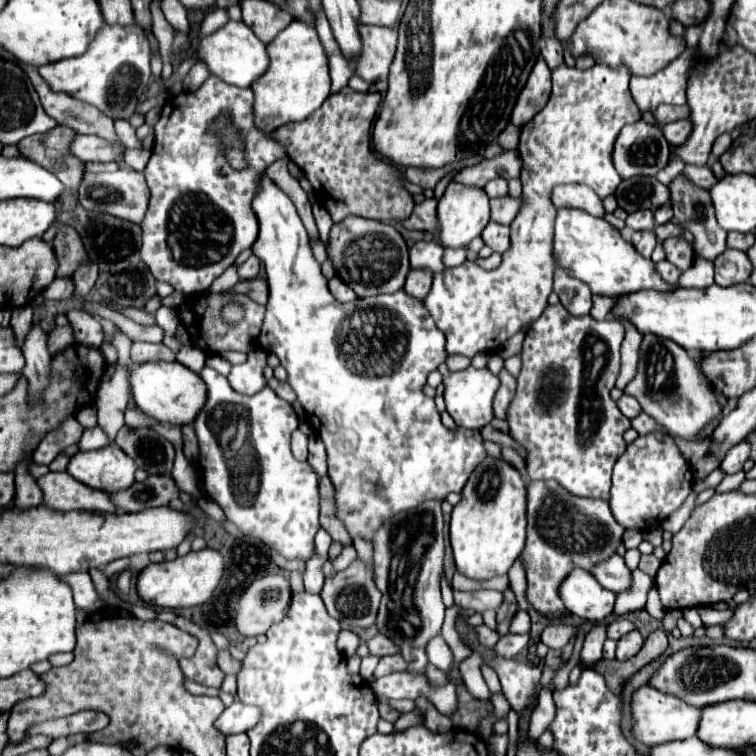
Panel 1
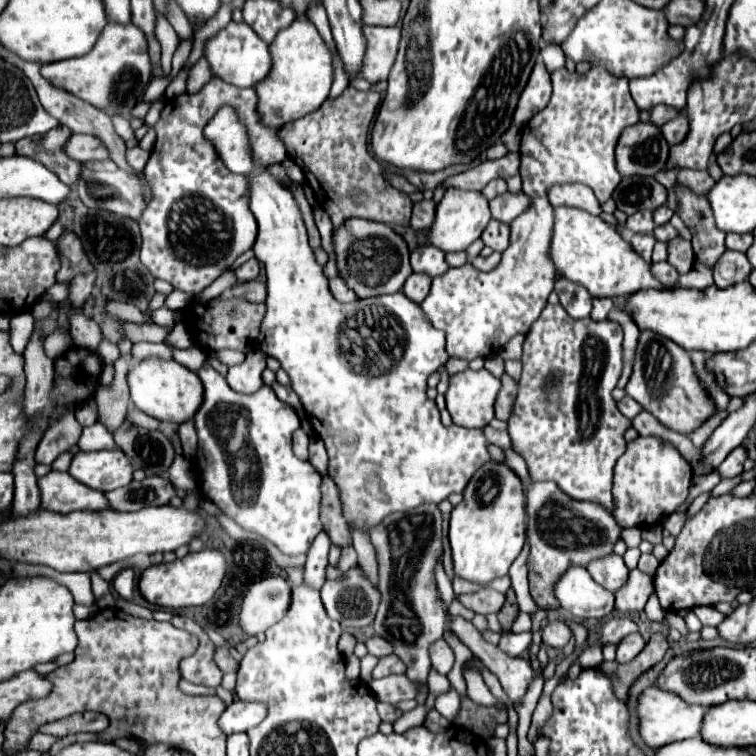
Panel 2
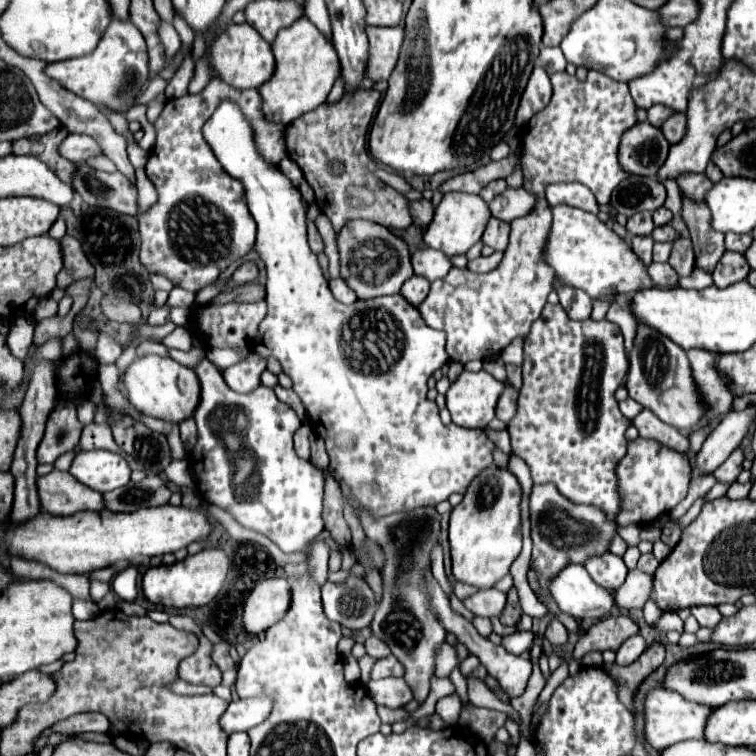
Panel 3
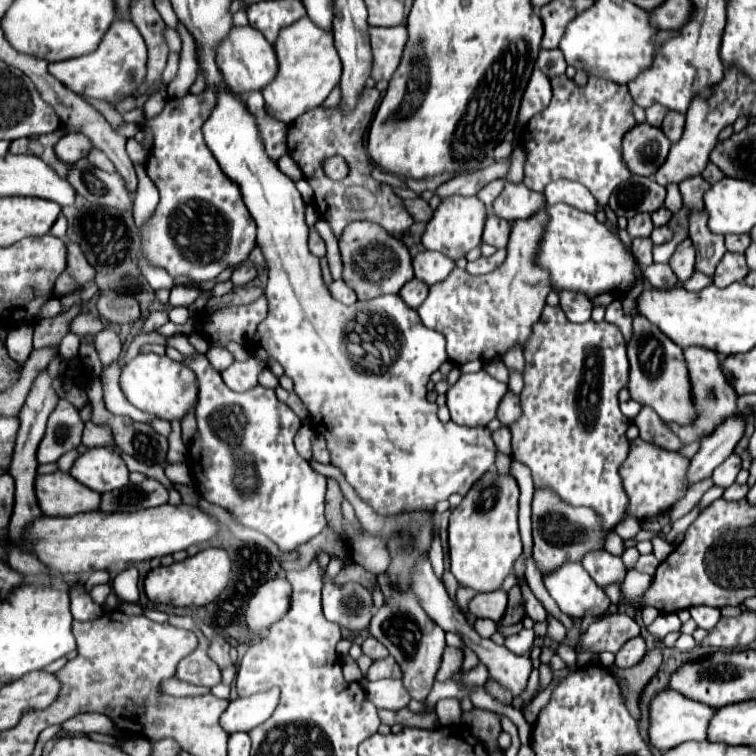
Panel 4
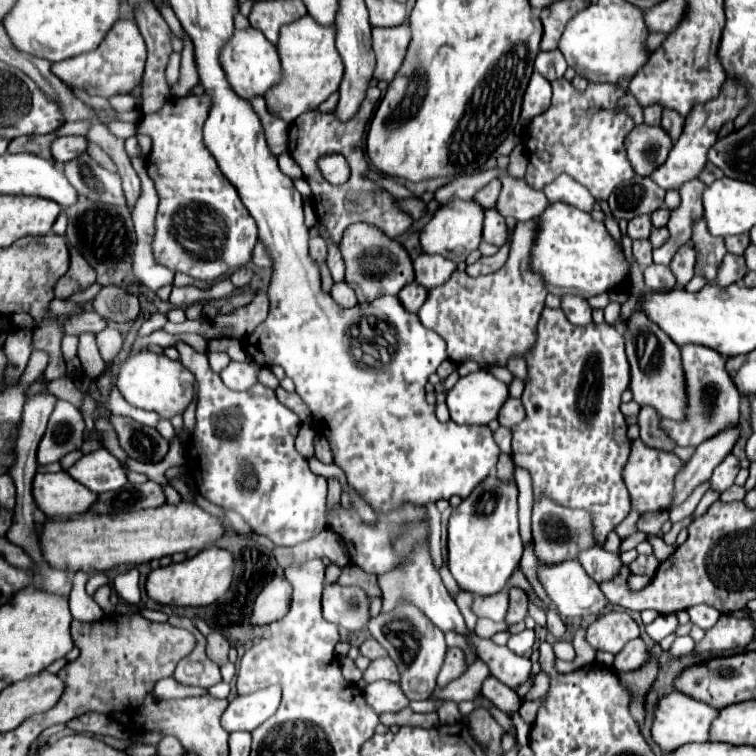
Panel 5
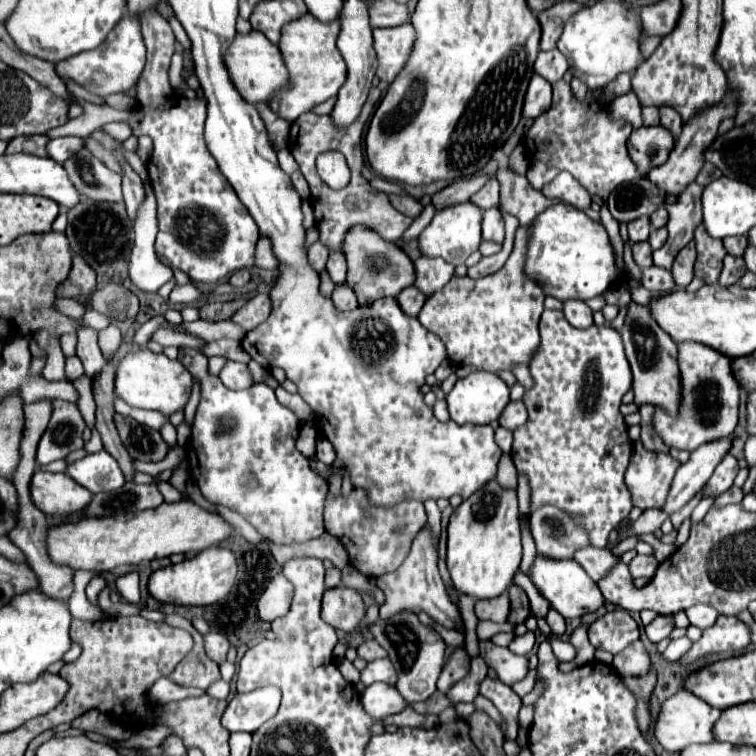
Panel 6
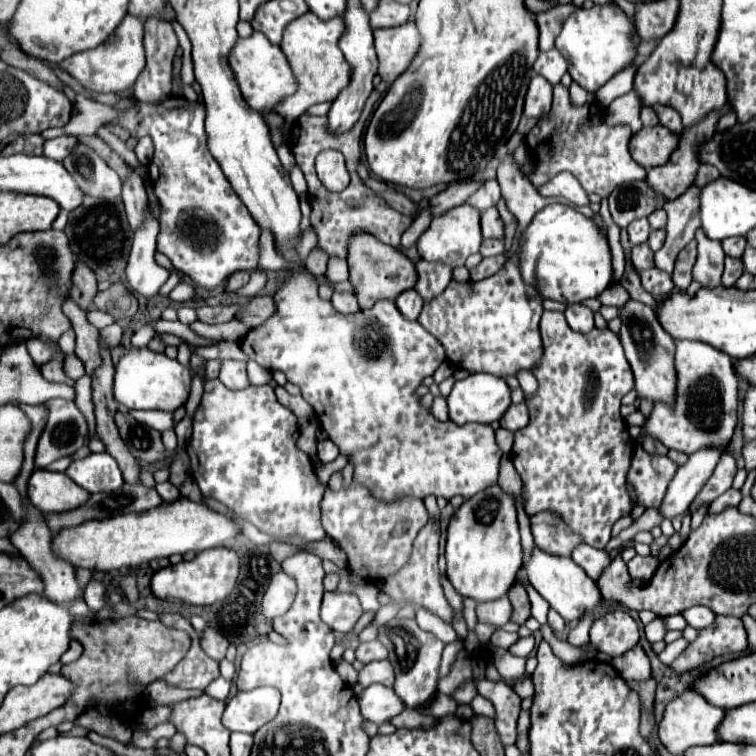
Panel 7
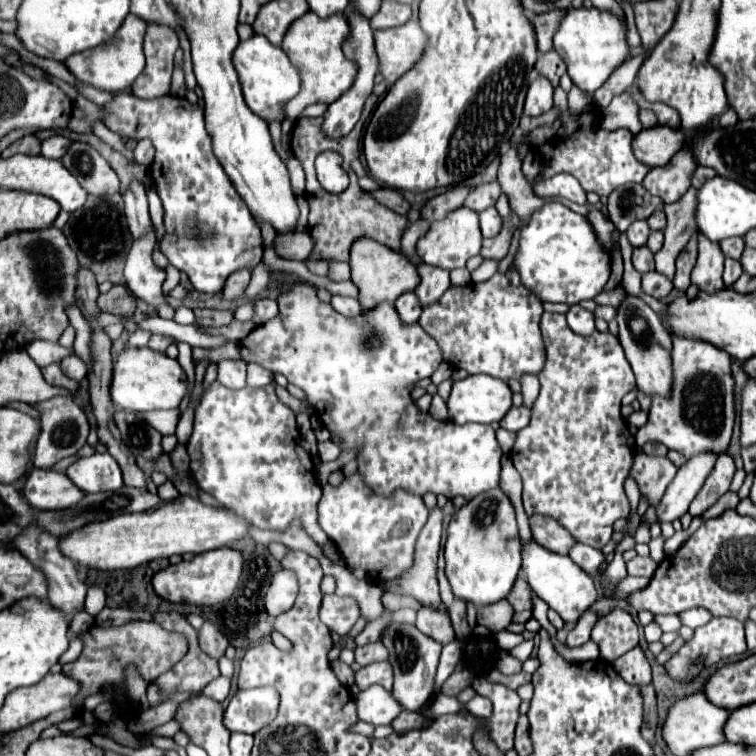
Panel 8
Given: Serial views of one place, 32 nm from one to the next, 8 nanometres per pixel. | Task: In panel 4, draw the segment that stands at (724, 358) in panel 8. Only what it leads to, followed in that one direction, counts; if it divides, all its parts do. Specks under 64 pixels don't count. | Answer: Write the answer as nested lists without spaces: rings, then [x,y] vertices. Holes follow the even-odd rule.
[[[688,346],[688,348],[684,348],[684,360],[686,360],[686,368],[688,368],[690,392],[692,392],[696,418],[688,426],[668,424],[668,428],[680,438],[682,444],[692,444],[692,442],[698,442],[698,440],[710,436],[712,432],[716,432],[716,428],[720,424],[724,424],[728,418],[734,418],[738,414],[738,404],[736,404],[738,394],[736,394],[736,390],[732,390],[732,384],[728,382],[726,374],[722,372],[720,356],[714,350],[708,350],[702,346]]]

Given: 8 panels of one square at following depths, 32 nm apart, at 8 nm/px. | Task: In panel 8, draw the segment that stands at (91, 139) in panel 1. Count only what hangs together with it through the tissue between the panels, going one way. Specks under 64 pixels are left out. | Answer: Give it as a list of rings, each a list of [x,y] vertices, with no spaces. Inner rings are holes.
[[[50,136],[50,138],[44,138],[44,140],[42,140],[42,146],[40,146],[40,154],[42,154],[44,158],[60,160],[60,158],[66,154],[68,144],[70,144],[70,140],[64,138],[64,136]]]

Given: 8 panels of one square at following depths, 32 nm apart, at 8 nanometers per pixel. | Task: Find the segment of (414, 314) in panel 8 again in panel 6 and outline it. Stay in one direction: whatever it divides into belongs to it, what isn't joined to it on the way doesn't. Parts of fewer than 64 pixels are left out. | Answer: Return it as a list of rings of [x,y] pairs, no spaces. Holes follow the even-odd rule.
[[[410,286],[410,288],[402,290],[402,292],[396,296],[396,300],[398,300],[400,308],[404,310],[404,314],[408,314],[410,318],[416,318],[418,312],[420,312],[420,308],[422,308],[424,302],[426,302],[424,294],[422,294],[416,286]]]

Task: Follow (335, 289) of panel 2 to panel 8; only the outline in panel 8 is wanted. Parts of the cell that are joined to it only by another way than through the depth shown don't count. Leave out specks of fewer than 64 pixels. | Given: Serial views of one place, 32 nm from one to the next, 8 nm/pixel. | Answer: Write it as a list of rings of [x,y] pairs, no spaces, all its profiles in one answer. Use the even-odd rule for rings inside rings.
[[[332,296],[330,304],[332,304],[332,308],[334,308],[336,312],[340,312],[342,316],[348,316],[348,318],[354,318],[356,314],[360,314],[360,312],[362,312],[362,306],[360,306],[360,302],[358,302],[358,300],[354,300],[354,298]]]

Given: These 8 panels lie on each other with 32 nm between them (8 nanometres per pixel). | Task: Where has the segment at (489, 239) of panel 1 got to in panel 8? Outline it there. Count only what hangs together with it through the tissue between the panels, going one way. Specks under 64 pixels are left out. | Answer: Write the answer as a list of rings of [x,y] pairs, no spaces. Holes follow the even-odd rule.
[[[494,206],[482,210],[478,216],[480,216],[480,228],[482,228],[482,236],[484,236],[484,238],[492,238],[492,236],[496,236],[496,234],[500,232],[502,218],[500,218],[500,214],[496,212]]]

